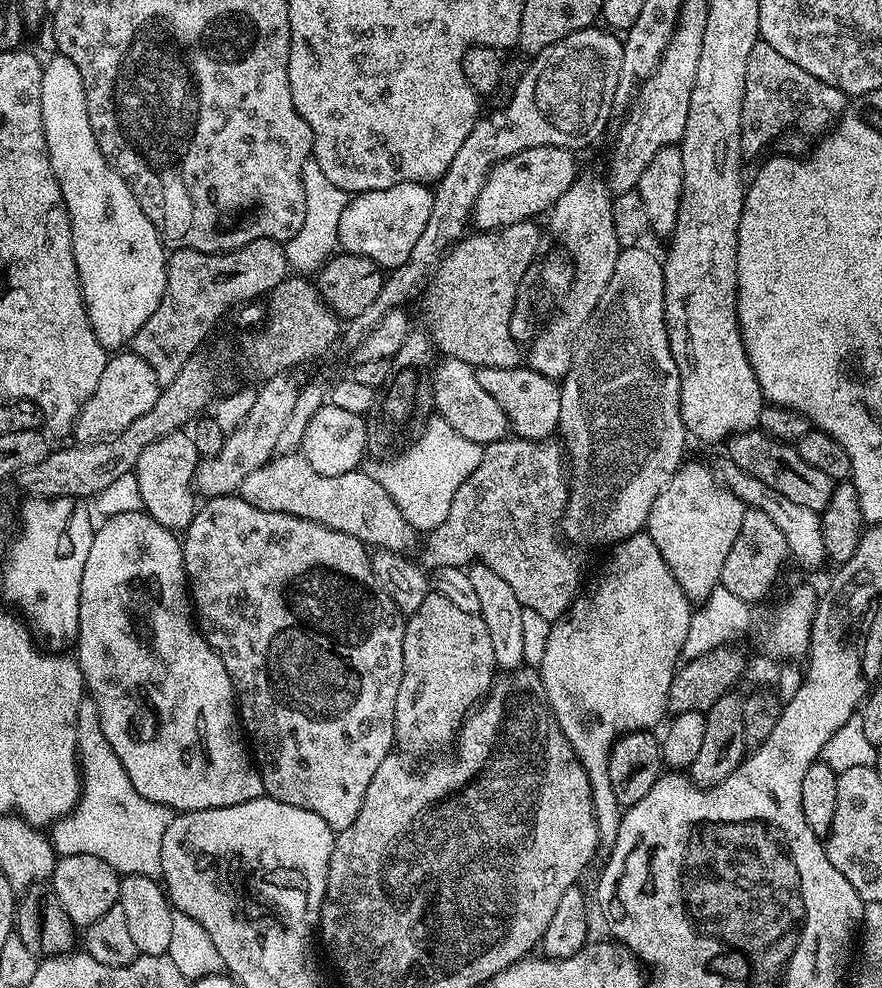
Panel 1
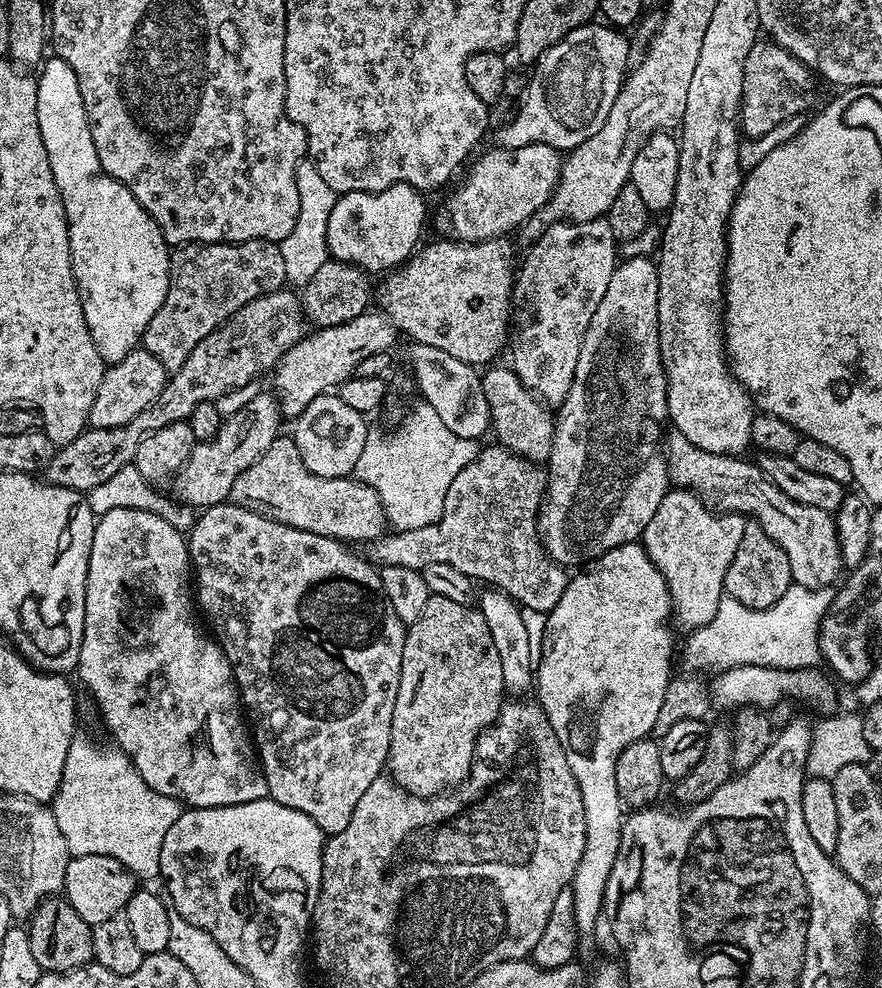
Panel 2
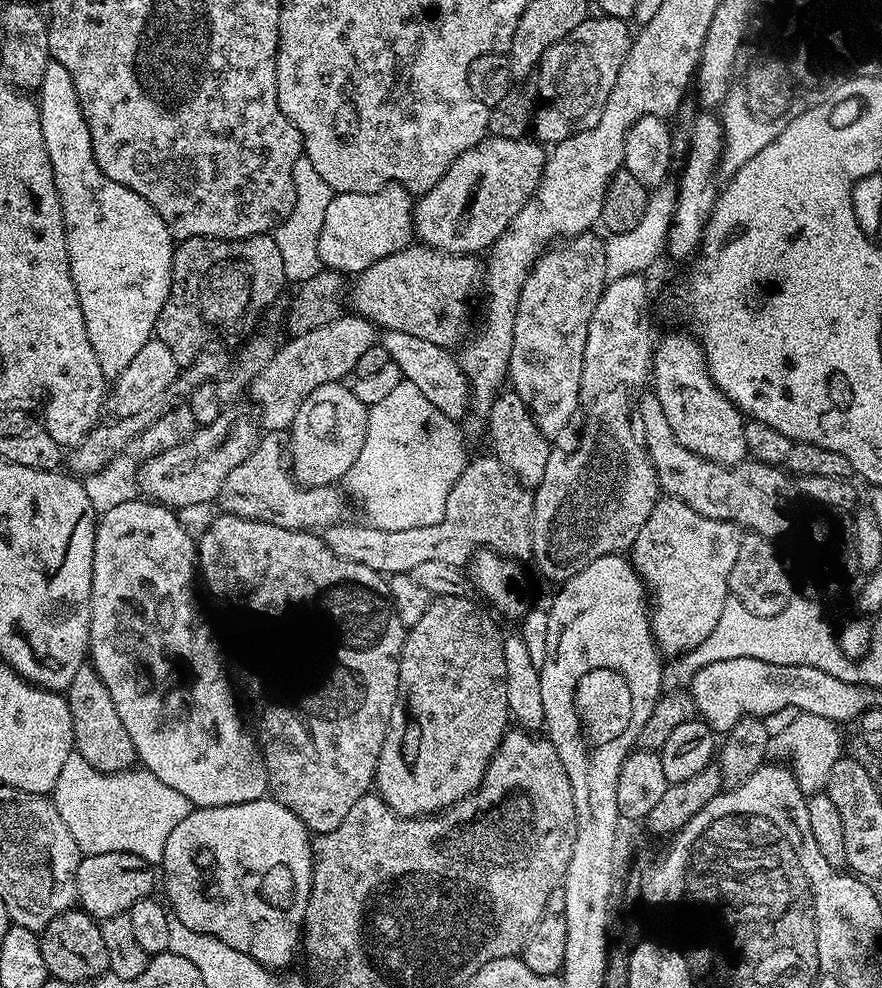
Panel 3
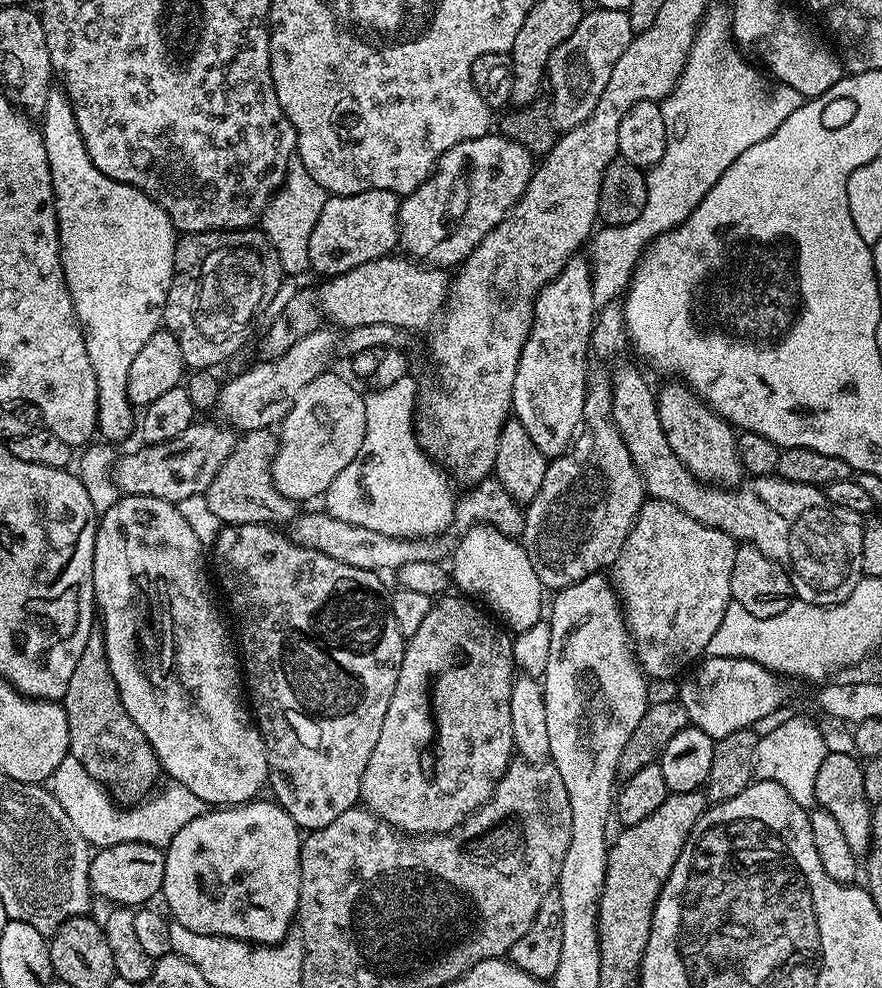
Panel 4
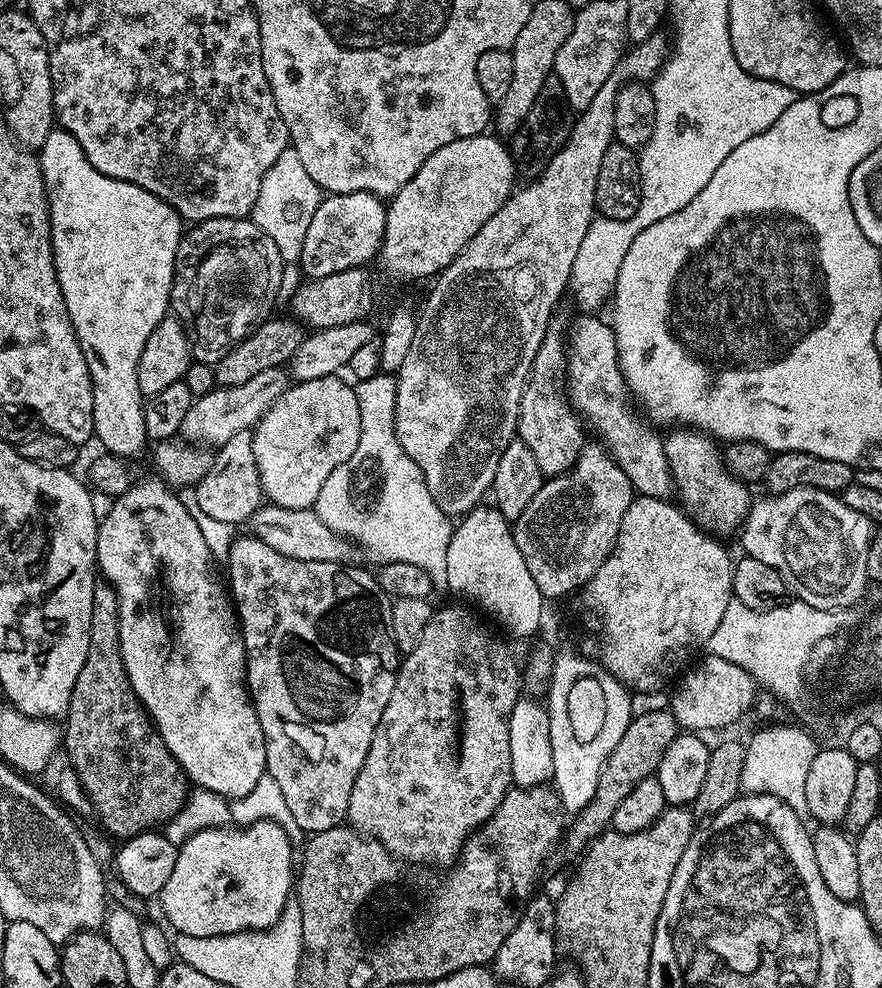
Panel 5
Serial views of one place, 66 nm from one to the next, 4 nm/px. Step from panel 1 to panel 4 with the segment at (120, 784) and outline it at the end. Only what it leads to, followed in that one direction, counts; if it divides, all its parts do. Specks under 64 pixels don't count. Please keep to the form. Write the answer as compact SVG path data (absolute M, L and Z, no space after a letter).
M69 754L58 762L58 770L54 770L50 781L50 790L54 798L58 798L58 806L66 810L66 818L74 822L74 830L78 830L78 834L82 834L93 849L109 848L122 842L142 842L167 849L169 840L178 834L178 830L182 830L182 826L186 826L186 822L204 815L206 805L198 794L186 790L186 786L175 782L165 785L164 789L161 787L155 794L125 810L112 799L108 789L86 774L86 766Z

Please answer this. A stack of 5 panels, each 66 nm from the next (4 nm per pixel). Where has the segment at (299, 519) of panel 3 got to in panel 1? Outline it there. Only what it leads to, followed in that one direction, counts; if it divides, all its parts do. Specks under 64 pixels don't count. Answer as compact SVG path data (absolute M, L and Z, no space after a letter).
M299 451L277 454L267 460L254 474L246 474L238 494L258 510L290 514L310 522L324 524L330 530L350 534L366 546L389 548L392 552L407 553L418 539L416 529L402 518L402 510L394 506L394 498L386 494L375 475L355 470L327 477L318 474Z

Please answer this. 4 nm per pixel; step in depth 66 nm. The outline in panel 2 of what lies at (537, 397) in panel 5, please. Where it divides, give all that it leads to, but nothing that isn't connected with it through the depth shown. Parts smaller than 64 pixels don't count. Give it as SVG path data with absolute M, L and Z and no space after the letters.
M599 218L547 225L544 231L535 237L533 244L536 245L529 250L524 265L521 268L519 265L514 276L515 299L524 302L524 310L529 316L528 324L518 336L511 337L510 367L545 405L559 406L570 394L570 384L574 382L574 369L578 366L578 354L582 354L582 338L586 334L586 326L590 326L590 318L594 318L594 310L598 310L598 302L602 302L602 297L606 295L606 286L610 286L610 274L614 274L618 263L618 242L610 230L607 219Z

